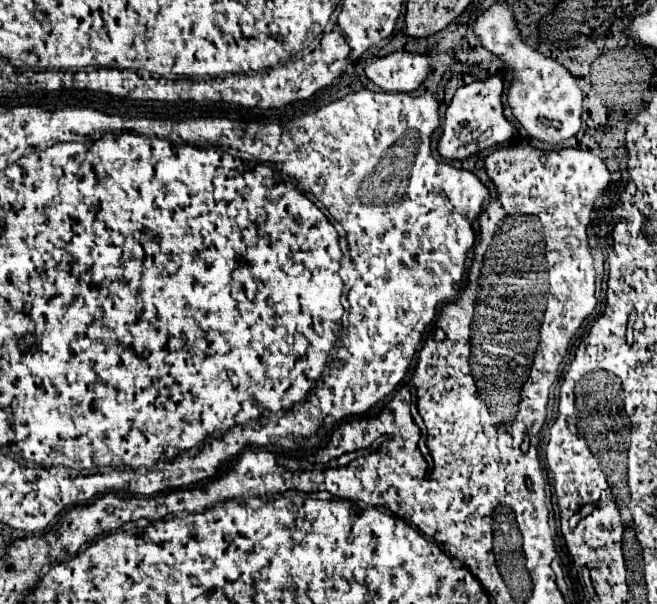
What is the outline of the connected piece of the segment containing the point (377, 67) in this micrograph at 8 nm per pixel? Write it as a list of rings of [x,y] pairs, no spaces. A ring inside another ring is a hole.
[[[398,51],[380,57],[366,65],[366,77],[384,91],[410,93],[418,89],[430,73],[430,63],[424,55]]]

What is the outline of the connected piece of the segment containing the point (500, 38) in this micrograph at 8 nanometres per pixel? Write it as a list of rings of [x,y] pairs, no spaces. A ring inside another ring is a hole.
[[[504,1],[494,3],[473,23],[473,29],[481,44],[504,61],[506,69],[512,71],[512,83],[508,89],[508,105],[512,107],[514,119],[526,129],[526,133],[538,141],[546,141],[550,145],[562,143],[574,137],[580,129],[582,115],[582,91],[570,71],[546,57],[544,53],[532,49],[522,37],[516,25],[514,13],[508,9]]]

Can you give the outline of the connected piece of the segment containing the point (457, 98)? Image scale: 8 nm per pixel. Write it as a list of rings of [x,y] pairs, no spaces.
[[[494,75],[494,77],[488,77],[486,81],[474,81],[470,85],[464,85],[454,93],[446,109],[444,131],[438,139],[440,157],[462,161],[478,151],[496,147],[512,137],[514,129],[502,113],[502,89],[504,89],[502,77]]]

